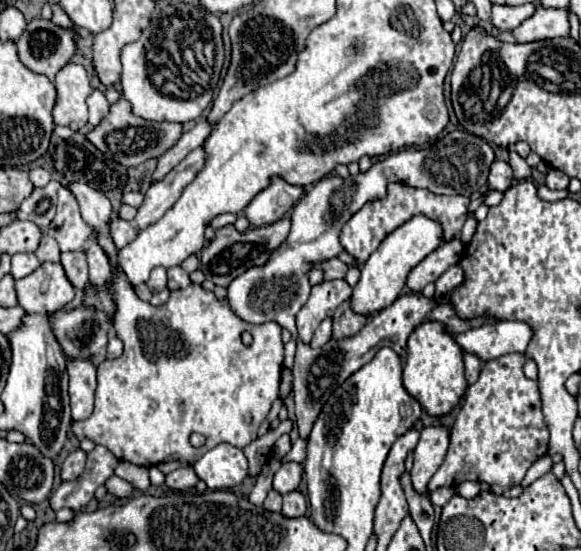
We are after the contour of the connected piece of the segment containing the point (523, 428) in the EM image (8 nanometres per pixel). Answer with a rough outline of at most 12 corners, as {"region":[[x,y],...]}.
{"region":[[524,354],[482,366],[428,490],[494,494],[546,454]]}

